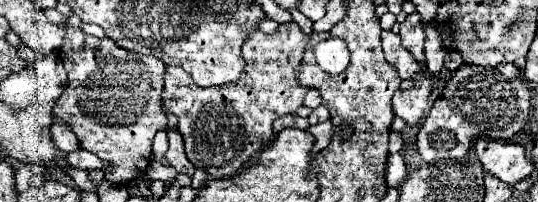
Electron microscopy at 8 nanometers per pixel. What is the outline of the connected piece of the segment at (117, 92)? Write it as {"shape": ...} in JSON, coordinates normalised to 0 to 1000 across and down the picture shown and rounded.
{"shape":[[[112,94],[108,124],[119,124],[123,173],[112,252],[112,292],[119,312],[119,342],[126,351],[126,421],[123,450],[108,480],[108,500],[97,530],[97,569],[108,589],[119,589],[138,668],[149,698],[149,728],[160,748],[178,757],[186,787],[208,797],[212,847],[201,876],[201,896],[223,916],[234,906],[234,886],[249,886],[271,837],[271,777],[283,757],[283,688],[294,649],[305,649],[312,629],[312,579],[297,530],[301,450],[305,450],[305,342],[309,322],[283,272],[260,272],[234,252],[219,233],[201,183],[182,193],[171,173],[152,163],[149,144],[138,144],[123,114],[123,94]]]}

